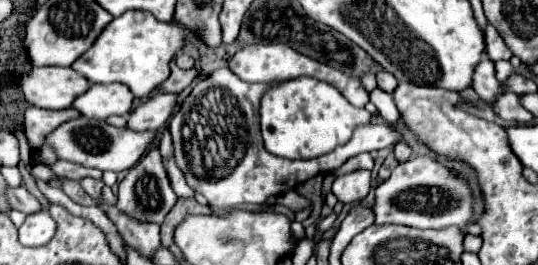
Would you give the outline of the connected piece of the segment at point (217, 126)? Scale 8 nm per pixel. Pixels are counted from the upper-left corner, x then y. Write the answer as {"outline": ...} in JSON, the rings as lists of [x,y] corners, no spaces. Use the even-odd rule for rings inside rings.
{"outline":[[[206,77],[182,101],[170,119],[170,135],[174,143],[176,165],[186,177],[186,183],[208,199],[210,207],[234,209],[240,205],[264,205],[268,197],[284,195],[298,183],[316,177],[320,171],[334,171],[350,157],[392,147],[402,133],[390,123],[358,125],[344,145],[332,153],[310,161],[284,159],[270,155],[260,137],[260,99],[268,91],[268,83],[244,83],[238,77]],[[262,147],[262,157],[258,151]]]}

